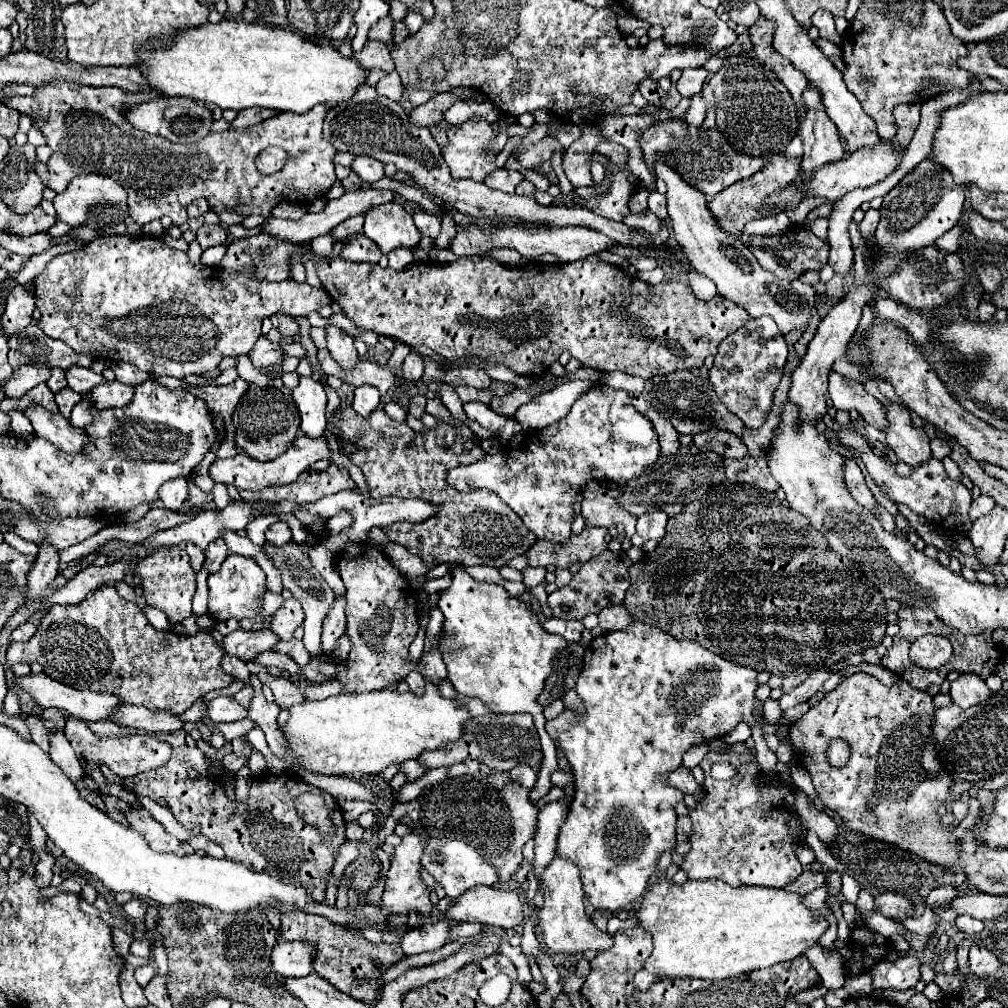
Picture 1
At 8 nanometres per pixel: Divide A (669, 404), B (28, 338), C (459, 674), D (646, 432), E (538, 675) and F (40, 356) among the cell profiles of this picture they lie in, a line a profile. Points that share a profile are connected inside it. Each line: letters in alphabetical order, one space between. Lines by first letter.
A
B F
C E
D

